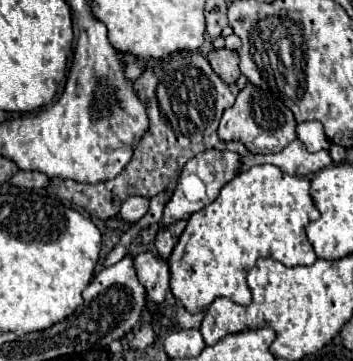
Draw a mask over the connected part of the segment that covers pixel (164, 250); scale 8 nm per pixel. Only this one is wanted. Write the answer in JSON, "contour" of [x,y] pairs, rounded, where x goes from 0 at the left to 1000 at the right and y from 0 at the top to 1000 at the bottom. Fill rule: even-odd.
{"contour":[[[479,626],[456,654],[450,654],[450,648],[439,654],[439,681],[445,681],[445,693],[450,693],[450,709],[456,709],[467,726],[479,720],[479,704],[484,704],[490,681],[501,676],[513,643],[518,643],[518,626],[496,626],[496,632]]]}

